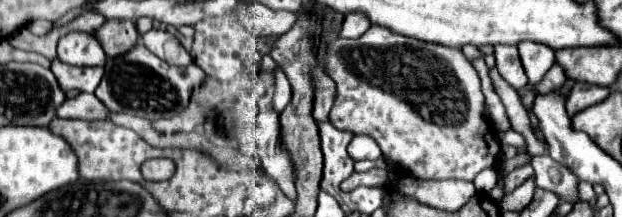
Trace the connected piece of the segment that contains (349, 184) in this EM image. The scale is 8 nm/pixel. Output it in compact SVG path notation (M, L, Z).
M369 169L365 173L353 171L353 175L349 175L349 179L345 179L341 183L341 191L349 193L349 191L353 191L359 185L381 185L381 183L387 181L387 173L389 171L385 171L385 169Z

